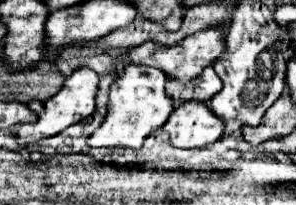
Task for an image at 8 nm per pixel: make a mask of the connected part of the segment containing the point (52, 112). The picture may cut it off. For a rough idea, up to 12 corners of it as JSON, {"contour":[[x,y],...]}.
{"contour":[[73,71],[57,95],[31,101],[37,123],[19,139],[59,135],[95,111],[99,75]]}

